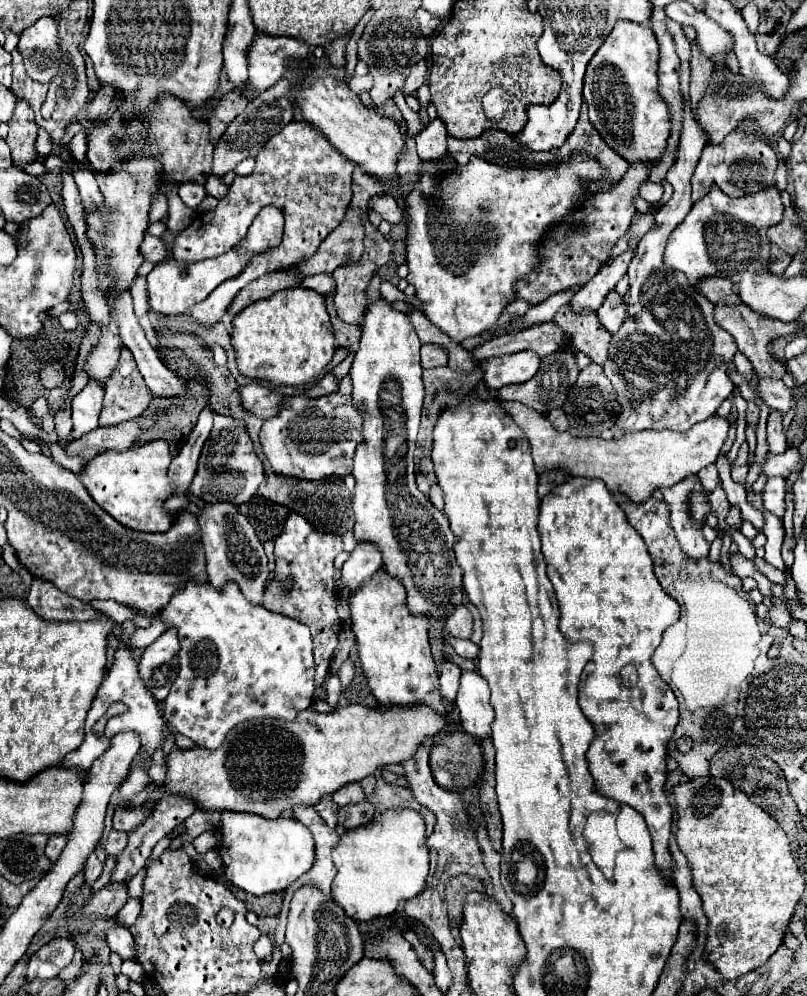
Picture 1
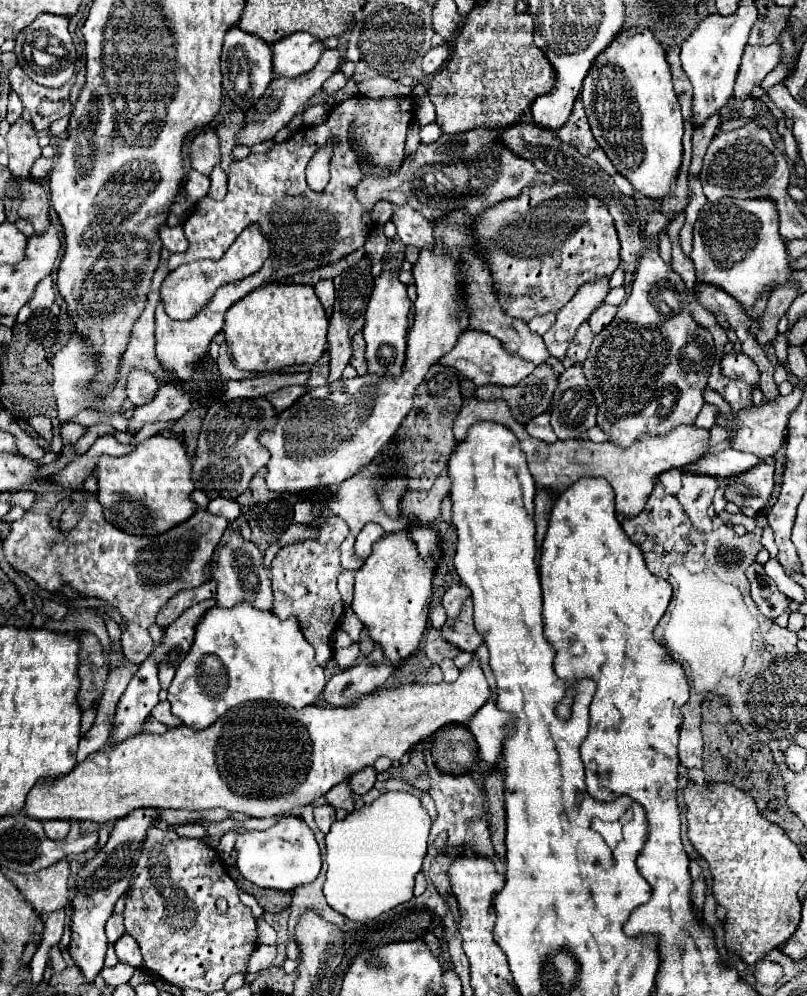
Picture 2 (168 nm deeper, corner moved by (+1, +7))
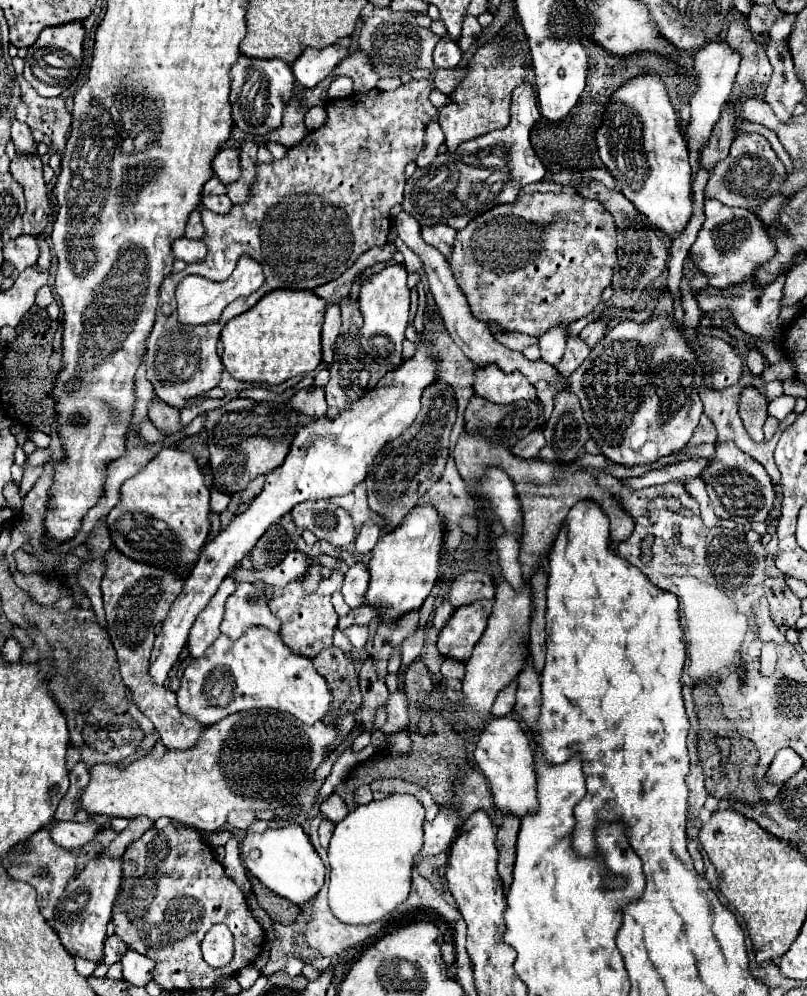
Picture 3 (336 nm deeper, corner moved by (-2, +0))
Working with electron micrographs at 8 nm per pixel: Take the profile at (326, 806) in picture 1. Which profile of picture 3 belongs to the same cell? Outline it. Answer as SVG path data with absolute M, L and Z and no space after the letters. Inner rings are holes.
M322 820L320 822L320 844L322 844L322 848L328 848L328 844L330 844L330 838L332 838L332 832L334 832L334 822L330 822L330 820Z

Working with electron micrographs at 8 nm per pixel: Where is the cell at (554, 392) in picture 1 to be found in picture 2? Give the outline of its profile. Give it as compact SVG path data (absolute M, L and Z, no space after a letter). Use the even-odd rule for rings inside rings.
M541 363L519 385L513 385L513 387L485 385L485 387L477 387L475 393L479 399L503 397L509 403L517 421L527 423L549 409L553 393L557 389L557 381L559 381L559 375L555 375L553 367L549 363Z

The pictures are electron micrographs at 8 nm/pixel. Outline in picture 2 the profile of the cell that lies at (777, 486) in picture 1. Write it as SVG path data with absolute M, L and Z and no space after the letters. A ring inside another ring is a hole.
M761 463L741 475L729 477L725 497L727 501L739 507L747 505L753 507L755 511L761 511L767 505L773 487L775 487L773 463Z

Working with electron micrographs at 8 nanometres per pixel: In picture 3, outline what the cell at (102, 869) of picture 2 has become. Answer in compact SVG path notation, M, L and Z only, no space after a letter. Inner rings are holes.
M92 858L86 868L68 882L64 896L56 902L54 930L62 940L62 946L78 958L100 962L104 956L106 926L112 916L112 908L122 884L122 858Z

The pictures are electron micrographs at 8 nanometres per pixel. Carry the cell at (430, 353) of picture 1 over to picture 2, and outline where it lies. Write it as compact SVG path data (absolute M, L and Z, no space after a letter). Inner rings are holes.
M467 329L459 337L457 345L445 357L441 357L439 363L455 367L459 373L463 373L467 379L471 379L477 387L489 385L489 383L493 383L493 385L517 385L521 379L531 375L535 369L535 365L531 361L525 361L523 357L509 353L499 339L491 337L489 333L471 331L471 329Z

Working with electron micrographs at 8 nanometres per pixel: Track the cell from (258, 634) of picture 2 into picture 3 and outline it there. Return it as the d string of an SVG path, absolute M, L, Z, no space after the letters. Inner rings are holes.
M250 628L234 642L220 634L204 652L204 656L194 658L184 670L176 696L180 710L204 726L216 724L228 714L262 708L288 712L304 724L314 724L316 720L324 720L330 714L332 704L328 684L314 670L312 660L294 656L282 638L266 628Z

